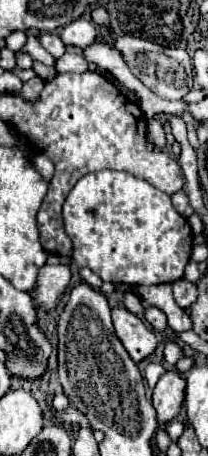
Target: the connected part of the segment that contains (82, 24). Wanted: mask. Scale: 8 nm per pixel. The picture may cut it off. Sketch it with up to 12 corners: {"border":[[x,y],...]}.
{"border":[[92,19],[68,23],[60,39],[66,45],[86,47],[96,41]]}

